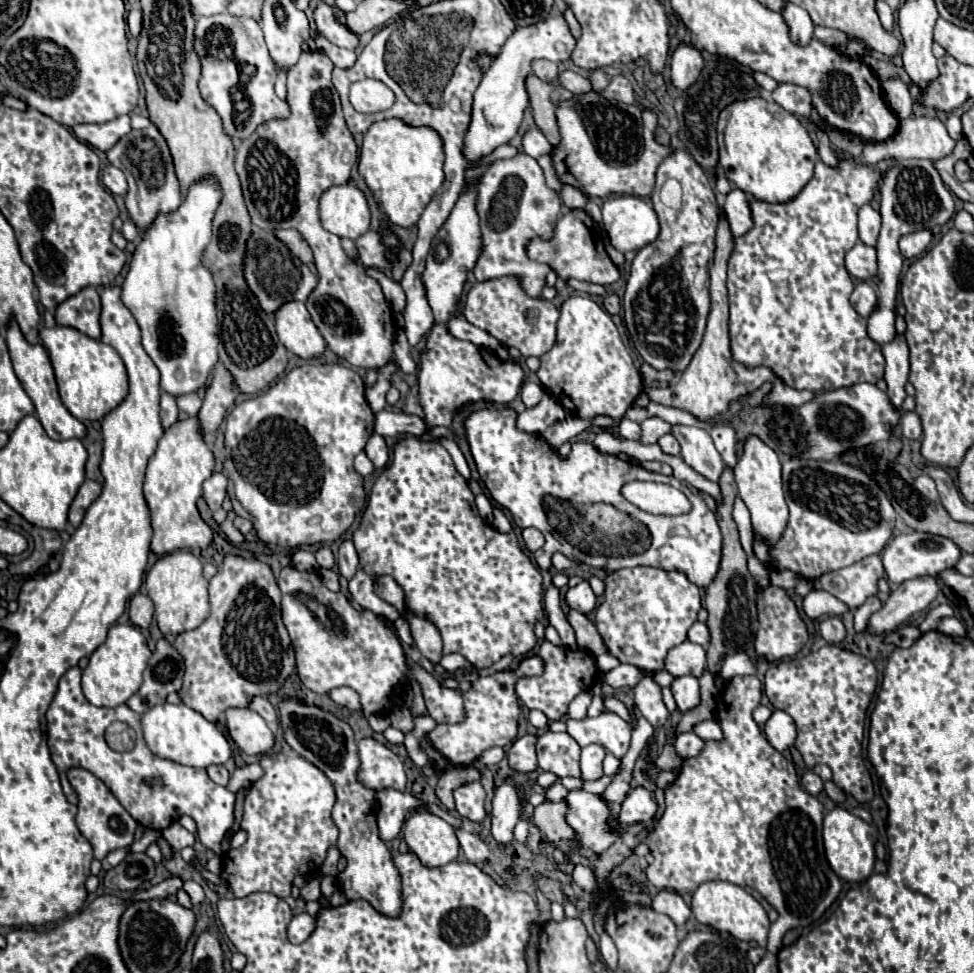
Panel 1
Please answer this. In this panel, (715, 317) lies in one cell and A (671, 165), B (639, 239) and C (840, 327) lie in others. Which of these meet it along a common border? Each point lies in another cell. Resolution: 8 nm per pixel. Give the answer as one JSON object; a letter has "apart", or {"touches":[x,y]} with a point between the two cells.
{"A":{"touches":[708,294]},"B":"apart","C":{"touches":[728,321]}}

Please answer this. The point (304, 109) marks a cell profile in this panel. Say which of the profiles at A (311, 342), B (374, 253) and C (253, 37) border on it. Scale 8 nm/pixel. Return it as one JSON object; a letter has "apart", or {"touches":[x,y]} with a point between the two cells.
{"A":{"touches":[315,324]},"B":{"touches":[358,263]},"C":{"touches":[269,120]}}

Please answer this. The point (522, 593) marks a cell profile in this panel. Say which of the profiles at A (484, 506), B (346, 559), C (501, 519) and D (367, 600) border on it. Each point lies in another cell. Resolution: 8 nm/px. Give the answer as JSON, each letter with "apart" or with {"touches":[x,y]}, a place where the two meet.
{"A":{"touches":[479,512]},"B":{"touches":[356,552]},"C":{"touches":[501,531]},"D":{"touches":[366,573]}}

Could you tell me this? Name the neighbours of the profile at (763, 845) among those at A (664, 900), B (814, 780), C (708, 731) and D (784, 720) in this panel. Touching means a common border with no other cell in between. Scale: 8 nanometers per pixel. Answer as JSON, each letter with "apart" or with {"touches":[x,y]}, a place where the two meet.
{"A":{"touches":[673,891]},"B":{"touches":[804,787]},"C":{"touches":[722,732]},"D":{"touches":[769,742]}}

